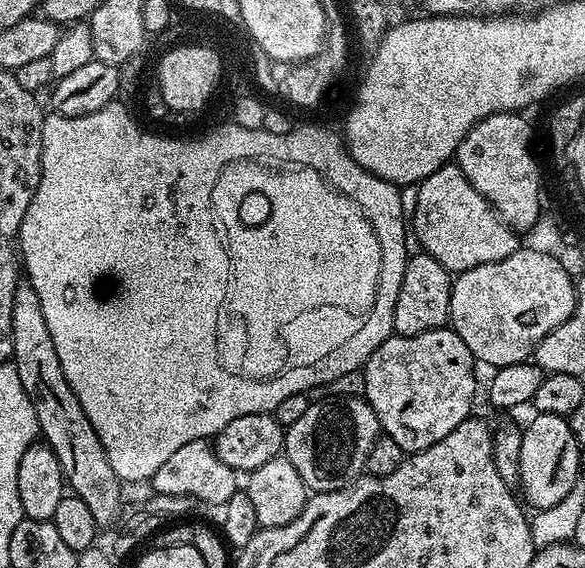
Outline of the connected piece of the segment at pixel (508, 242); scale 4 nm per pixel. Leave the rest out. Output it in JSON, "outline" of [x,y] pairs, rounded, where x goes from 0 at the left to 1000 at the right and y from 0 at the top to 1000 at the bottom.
{"outline":[[[773,290],[750,296],[737,303],[711,329],[713,357],[703,363],[703,412],[713,417],[713,426],[721,442],[735,447],[757,472],[764,472],[776,484],[788,482],[793,475],[819,472],[819,465],[839,465],[846,458],[860,458],[879,447],[887,438],[885,407],[874,403],[846,373],[846,366],[812,331],[805,331],[805,317],[791,310],[791,303]]]}

